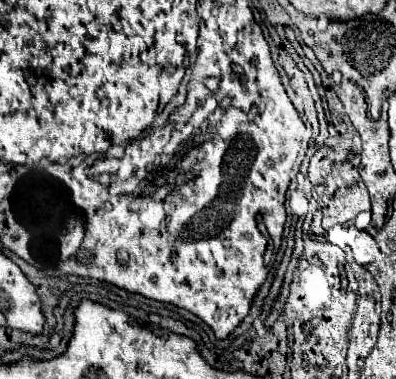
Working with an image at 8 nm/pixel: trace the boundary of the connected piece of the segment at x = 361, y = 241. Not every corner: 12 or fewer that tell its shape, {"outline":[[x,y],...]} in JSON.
{"outline":[[348,228],[349,247],[359,265],[376,260],[380,250],[368,232]]}

